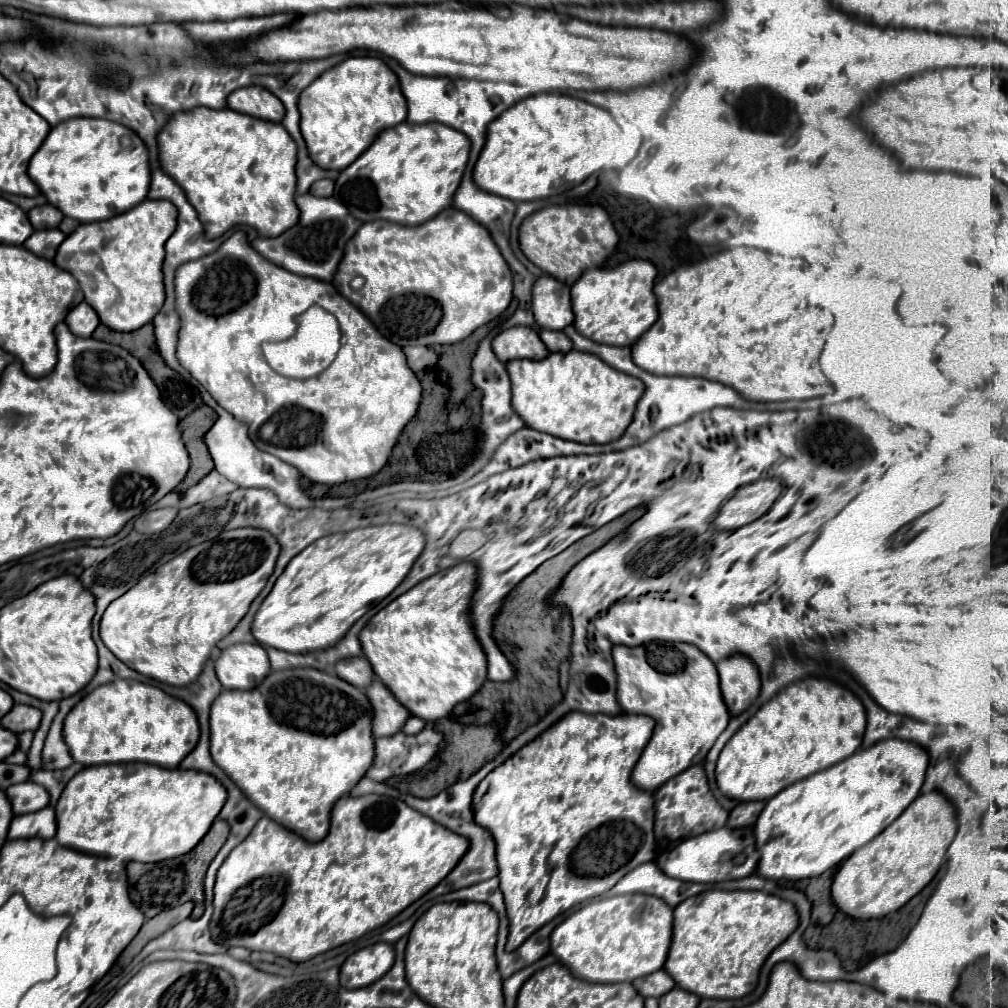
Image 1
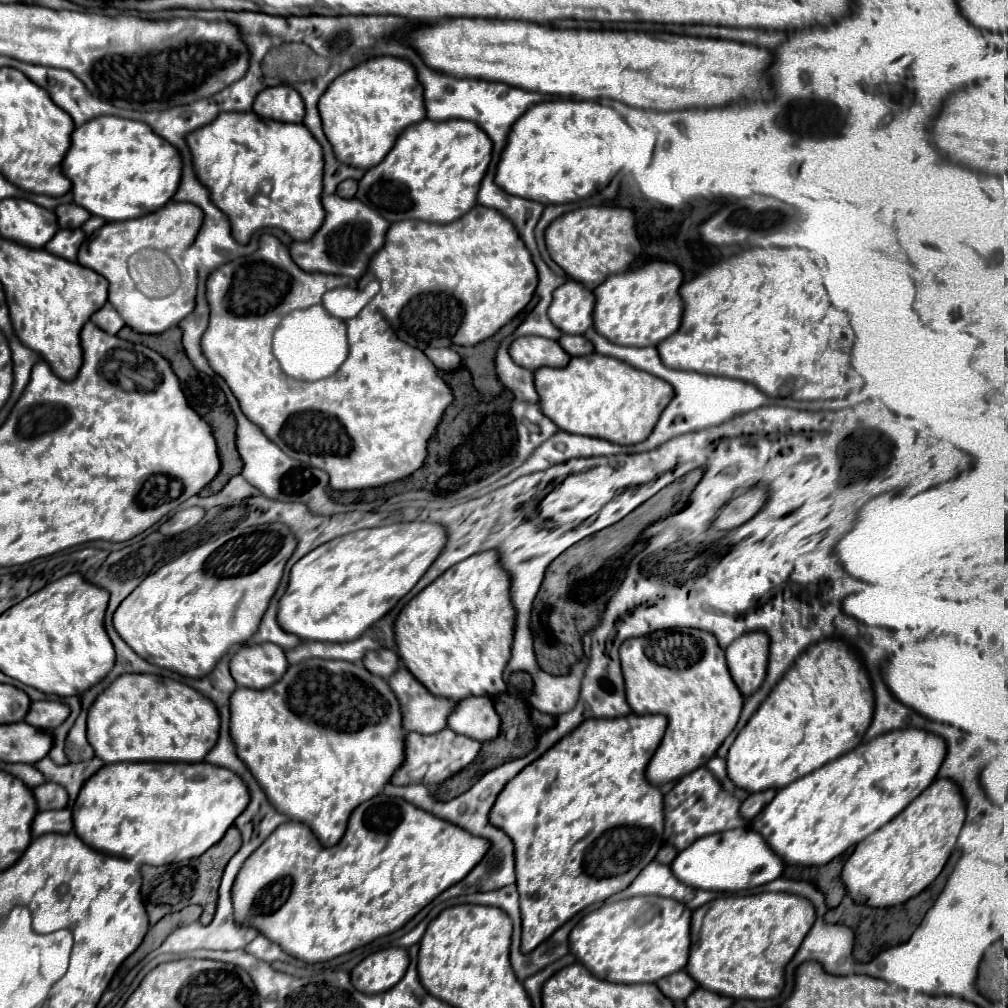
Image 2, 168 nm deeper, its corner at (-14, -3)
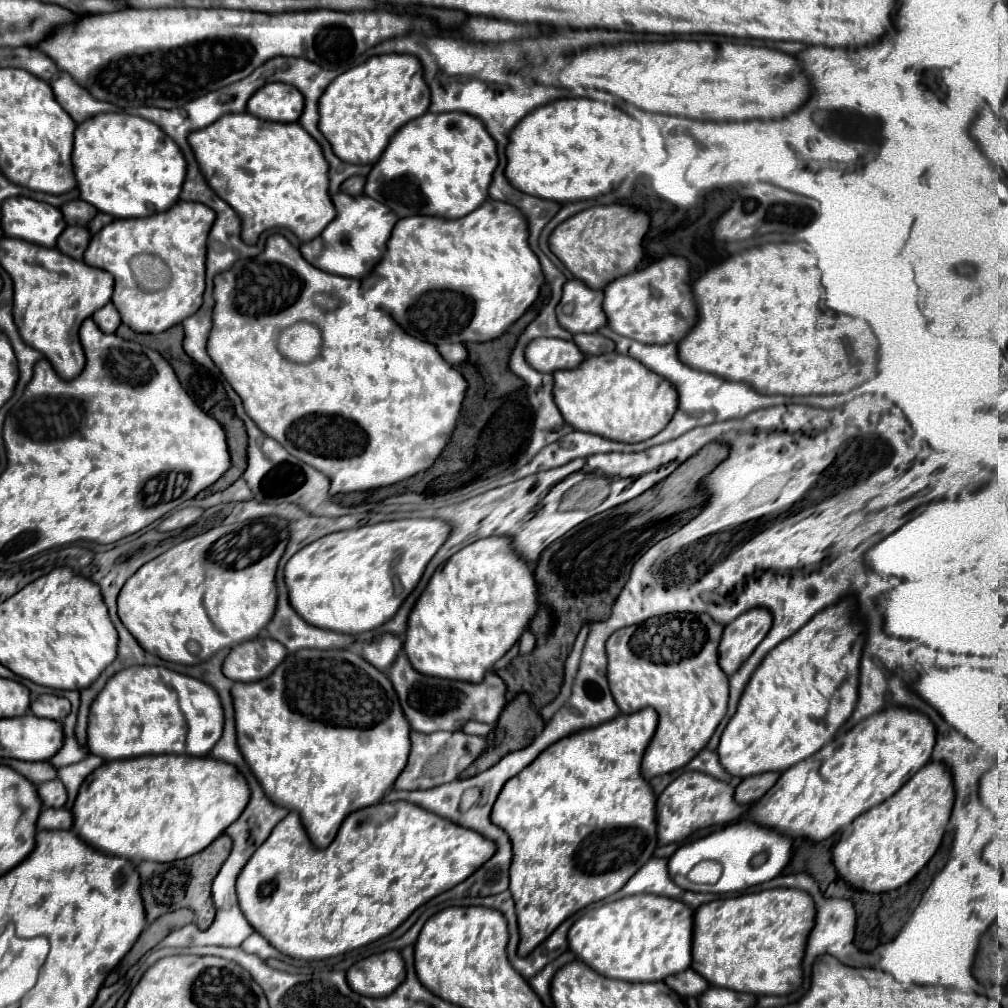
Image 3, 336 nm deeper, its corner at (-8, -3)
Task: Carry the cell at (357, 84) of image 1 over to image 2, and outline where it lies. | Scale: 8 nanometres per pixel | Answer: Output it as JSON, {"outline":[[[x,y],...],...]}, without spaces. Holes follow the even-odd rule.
{"outline":[[[374,57],[336,77],[320,97],[318,111],[336,159],[358,169],[378,165],[392,149],[396,137],[408,125],[426,117],[416,71],[408,61],[396,57]]]}

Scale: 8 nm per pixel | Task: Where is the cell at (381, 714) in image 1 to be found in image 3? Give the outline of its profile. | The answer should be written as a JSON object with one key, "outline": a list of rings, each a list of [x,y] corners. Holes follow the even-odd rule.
{"outline":[[[404,653],[398,655],[398,659],[390,665],[388,677],[398,693],[402,711],[414,731],[420,733],[434,733],[434,731],[456,731],[462,729],[466,721],[480,721],[480,723],[490,723],[494,725],[506,705],[504,693],[506,693],[506,683],[494,675],[494,671],[488,671],[482,683],[466,683],[466,681],[456,681],[456,679],[440,679],[440,677],[430,677],[418,673],[408,657]]]}

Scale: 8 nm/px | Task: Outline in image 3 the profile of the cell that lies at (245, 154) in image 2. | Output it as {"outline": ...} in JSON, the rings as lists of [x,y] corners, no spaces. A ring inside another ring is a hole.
{"outline":[[[232,113],[214,121],[206,129],[190,133],[188,143],[194,149],[210,187],[240,215],[244,243],[254,245],[266,229],[274,227],[286,227],[294,231],[300,241],[310,241],[334,219],[336,211],[328,193],[328,163],[320,145],[300,123],[270,123],[250,113]]]}

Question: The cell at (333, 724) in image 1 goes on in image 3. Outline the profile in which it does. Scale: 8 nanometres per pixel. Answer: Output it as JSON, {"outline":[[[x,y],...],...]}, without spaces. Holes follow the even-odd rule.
{"outline":[[[300,649],[298,653],[290,653],[276,669],[270,677],[254,681],[254,683],[234,683],[232,687],[232,699],[234,699],[234,711],[236,711],[236,731],[238,733],[238,747],[246,759],[246,763],[250,765],[250,769],[254,771],[254,775],[258,777],[258,781],[262,783],[268,799],[280,807],[288,807],[290,811],[296,811],[306,827],[306,833],[310,837],[310,841],[324,849],[328,847],[342,821],[354,813],[354,809],[362,809],[362,807],[370,807],[374,803],[378,803],[384,793],[394,785],[394,779],[402,773],[402,767],[406,767],[406,759],[410,753],[410,725],[406,721],[406,717],[402,715],[396,691],[388,679],[386,673],[378,671],[374,665],[366,663],[366,659],[362,659],[362,655],[358,651],[350,651],[350,649]]]}

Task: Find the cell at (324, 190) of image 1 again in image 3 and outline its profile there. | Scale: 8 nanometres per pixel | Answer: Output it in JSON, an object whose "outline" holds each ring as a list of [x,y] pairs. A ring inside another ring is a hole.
{"outline":[[[350,177],[342,183],[342,191],[350,195],[358,195],[364,191],[364,185],[366,185],[366,177]]]}

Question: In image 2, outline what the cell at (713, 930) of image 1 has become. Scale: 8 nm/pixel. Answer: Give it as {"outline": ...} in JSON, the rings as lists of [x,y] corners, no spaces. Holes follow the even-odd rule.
{"outline":[[[758,893],[718,897],[692,913],[690,957],[686,971],[692,979],[718,995],[732,999],[772,999],[784,989],[784,967],[798,951],[802,939],[814,925],[814,905],[790,893]]]}

